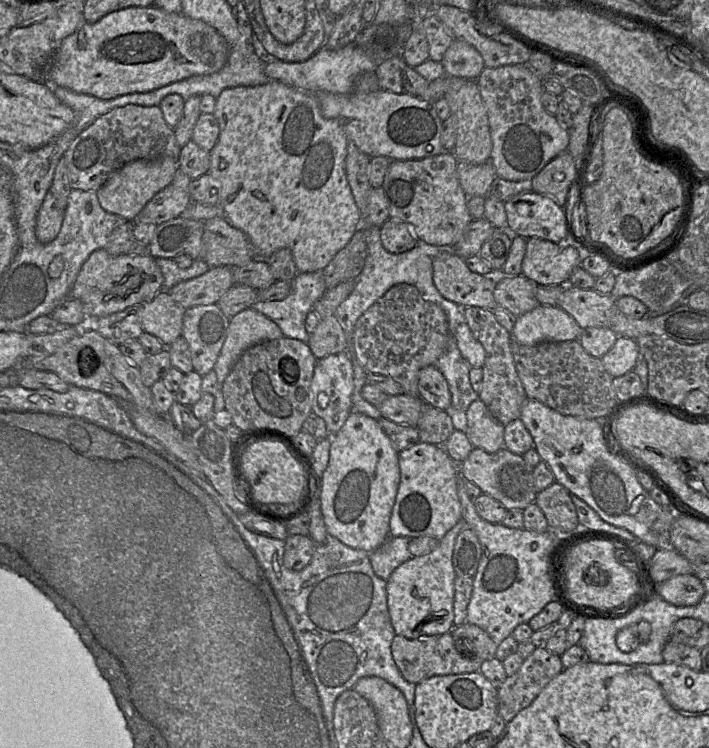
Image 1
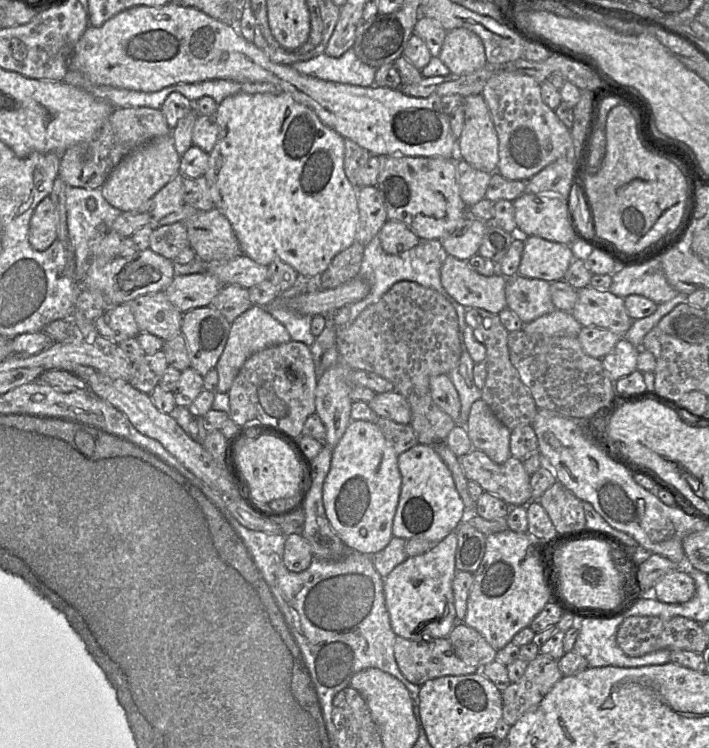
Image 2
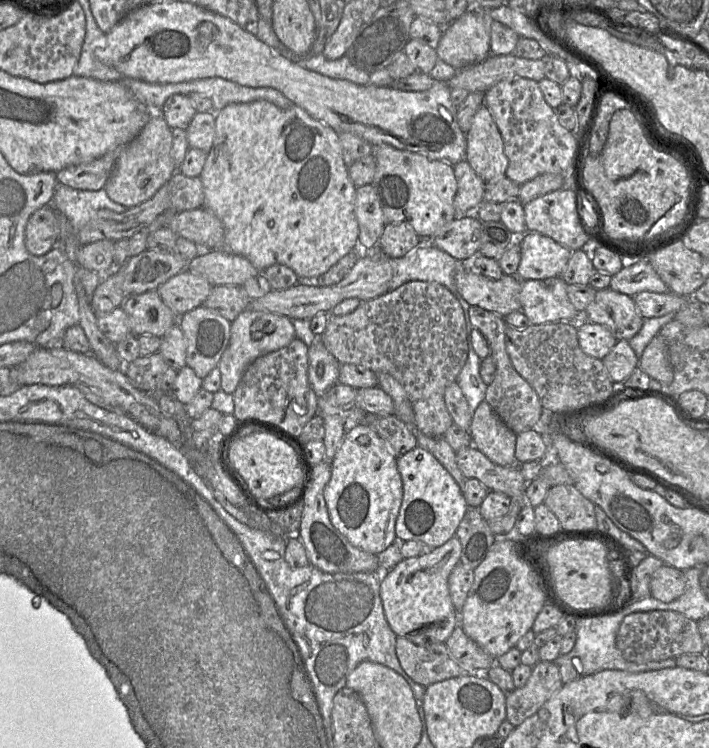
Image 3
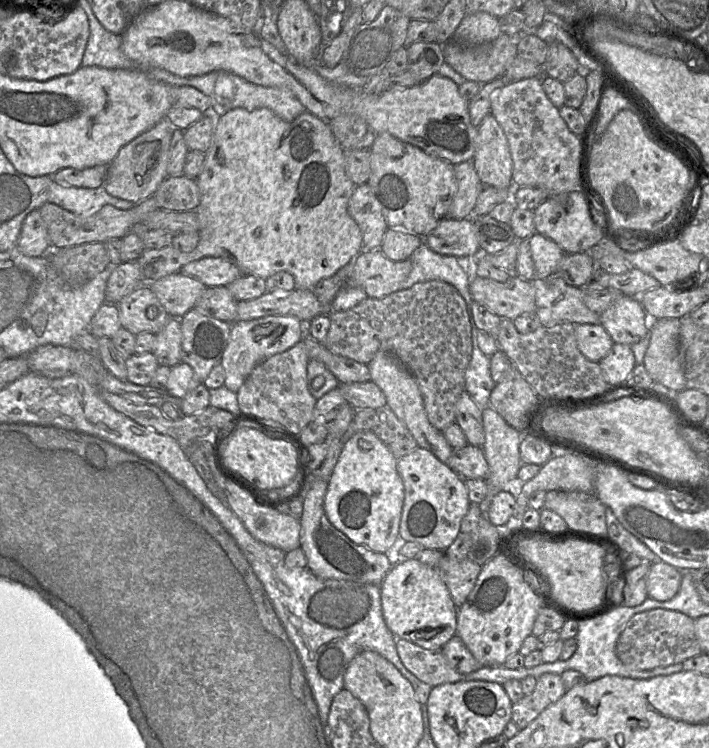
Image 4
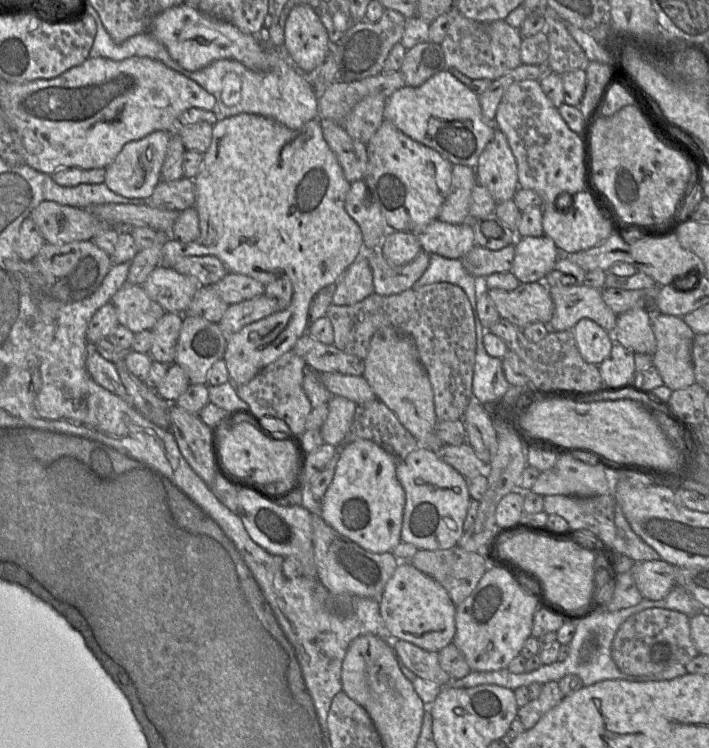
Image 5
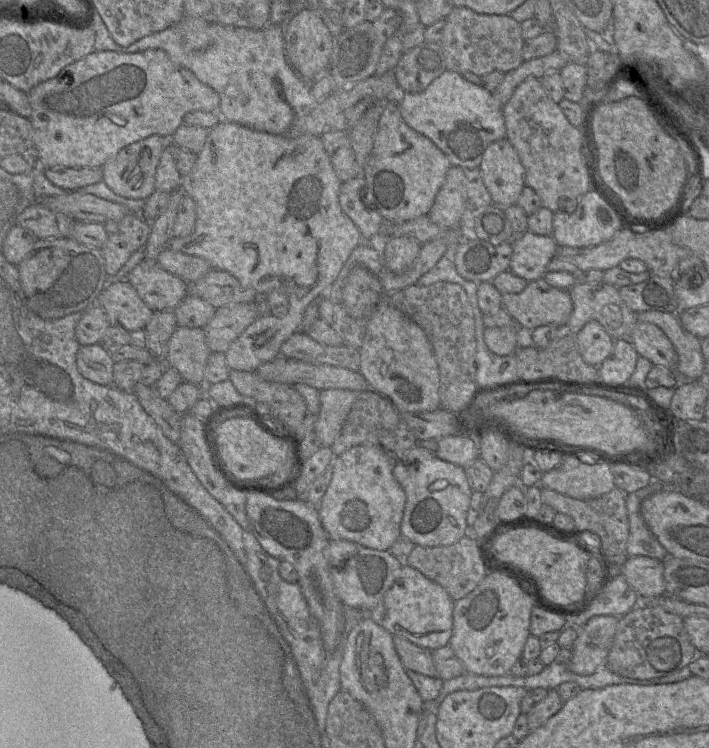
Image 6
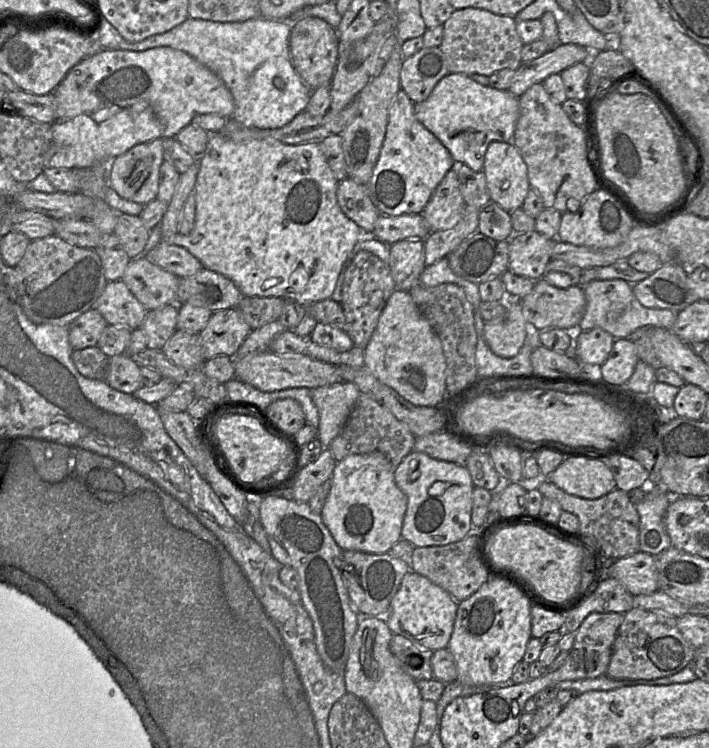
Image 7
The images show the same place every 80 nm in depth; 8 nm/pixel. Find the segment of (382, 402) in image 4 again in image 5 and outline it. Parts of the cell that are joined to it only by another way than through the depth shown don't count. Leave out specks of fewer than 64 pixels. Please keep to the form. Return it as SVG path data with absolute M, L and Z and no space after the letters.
M322 372L319 373L319 379L331 395L347 398L357 405L377 398L363 375Z

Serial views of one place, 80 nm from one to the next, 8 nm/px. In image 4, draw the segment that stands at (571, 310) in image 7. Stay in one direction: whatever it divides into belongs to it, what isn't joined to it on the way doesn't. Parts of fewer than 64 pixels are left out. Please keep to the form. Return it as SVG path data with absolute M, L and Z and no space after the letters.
M518 276L497 282L472 277L469 291L473 300L500 318L514 320L524 313L536 311L535 289L531 282Z

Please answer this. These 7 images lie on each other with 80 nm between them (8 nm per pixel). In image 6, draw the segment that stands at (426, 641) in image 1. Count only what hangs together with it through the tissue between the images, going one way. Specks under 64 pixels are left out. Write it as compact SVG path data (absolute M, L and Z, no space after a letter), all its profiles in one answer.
M393 636L396 652L406 670L428 677L437 677L432 651L419 647L409 640Z

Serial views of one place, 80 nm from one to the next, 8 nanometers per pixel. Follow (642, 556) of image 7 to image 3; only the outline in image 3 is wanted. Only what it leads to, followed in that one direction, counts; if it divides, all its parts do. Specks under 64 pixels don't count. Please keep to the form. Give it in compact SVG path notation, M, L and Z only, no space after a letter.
M664 564L658 568L650 582L650 596L664 603L670 603L685 592L684 571Z

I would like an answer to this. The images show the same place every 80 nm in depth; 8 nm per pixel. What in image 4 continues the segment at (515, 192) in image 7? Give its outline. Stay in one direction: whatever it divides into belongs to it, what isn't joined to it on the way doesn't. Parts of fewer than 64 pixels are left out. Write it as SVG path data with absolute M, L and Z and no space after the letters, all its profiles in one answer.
M491 113L477 127L476 151L471 161L483 184L514 190L508 141Z

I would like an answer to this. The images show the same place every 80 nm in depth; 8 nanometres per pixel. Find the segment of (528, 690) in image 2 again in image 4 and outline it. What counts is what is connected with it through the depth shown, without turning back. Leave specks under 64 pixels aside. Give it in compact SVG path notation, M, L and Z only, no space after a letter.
M544 673L537 678L534 691L512 705L511 720L520 730L528 726L543 710L557 702L567 691L561 675Z

